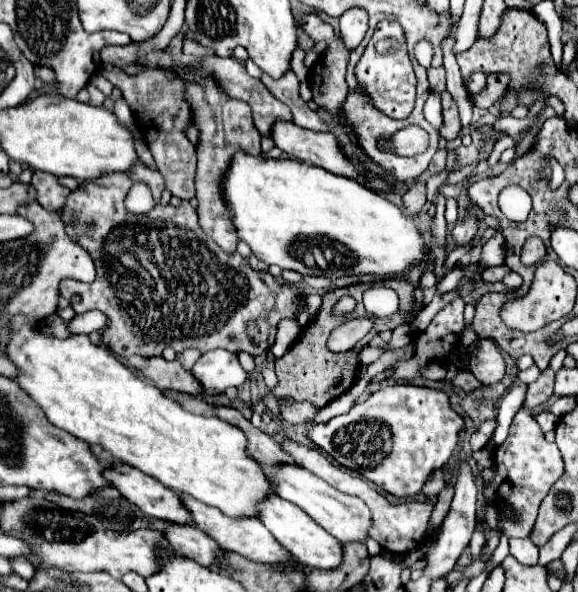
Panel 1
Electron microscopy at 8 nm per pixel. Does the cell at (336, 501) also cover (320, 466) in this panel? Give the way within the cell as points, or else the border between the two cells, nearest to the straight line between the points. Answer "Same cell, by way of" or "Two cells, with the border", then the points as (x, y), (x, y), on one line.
Two cells, with the border (296, 463), (320, 479), (323, 479), (327, 484), (339, 490), (339, 492), (356, 496), (363, 500), (372, 514), (369, 534)

